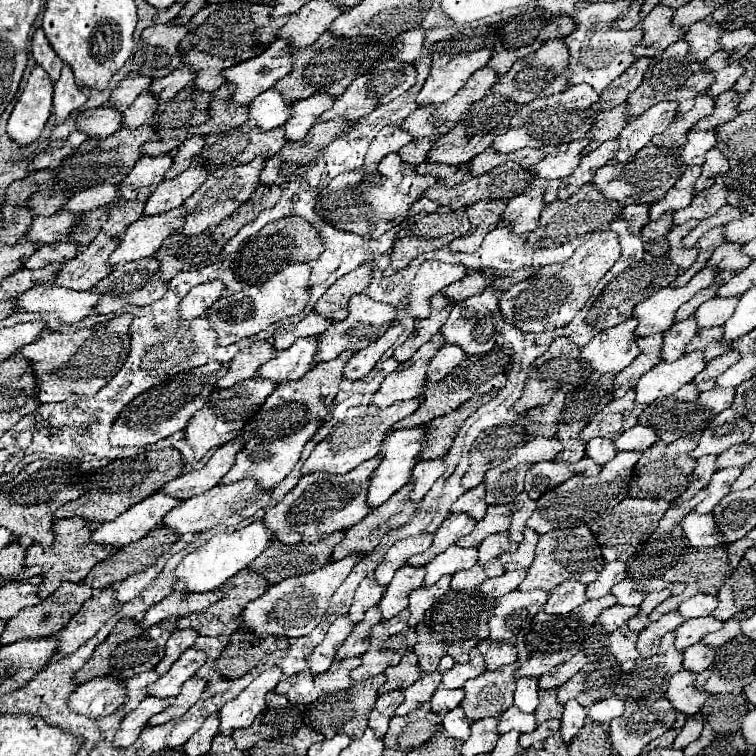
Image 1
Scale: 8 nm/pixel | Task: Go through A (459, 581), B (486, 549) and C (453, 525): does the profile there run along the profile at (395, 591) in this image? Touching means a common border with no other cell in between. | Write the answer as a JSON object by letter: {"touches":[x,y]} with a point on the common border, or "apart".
{"A":"apart","B":"apart","C":{"touches":[415,565]}}

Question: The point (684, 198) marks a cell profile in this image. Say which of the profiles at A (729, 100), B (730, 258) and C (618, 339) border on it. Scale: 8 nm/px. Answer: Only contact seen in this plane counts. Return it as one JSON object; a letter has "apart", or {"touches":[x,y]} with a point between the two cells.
{"A":"apart","B":"apart","C":"apart"}

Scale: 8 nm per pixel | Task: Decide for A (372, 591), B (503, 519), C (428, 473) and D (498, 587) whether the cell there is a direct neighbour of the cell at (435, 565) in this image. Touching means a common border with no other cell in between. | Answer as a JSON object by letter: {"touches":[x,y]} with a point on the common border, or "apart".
{"A":"apart","B":{"touches":[466,547]},"C":"apart","D":"apart"}

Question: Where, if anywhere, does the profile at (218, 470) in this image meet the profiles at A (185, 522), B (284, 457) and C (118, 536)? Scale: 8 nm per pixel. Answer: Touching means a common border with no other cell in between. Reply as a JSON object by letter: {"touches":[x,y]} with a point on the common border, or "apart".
{"A":{"touches":[202,492]},"B":{"touches":[232,464]},"C":{"touches":[171,495]}}

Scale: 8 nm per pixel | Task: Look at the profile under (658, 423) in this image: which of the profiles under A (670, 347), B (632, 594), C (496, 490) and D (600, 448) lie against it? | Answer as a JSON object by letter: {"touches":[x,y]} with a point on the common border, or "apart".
{"A":"apart","B":"apart","C":"apart","D":"apart"}

